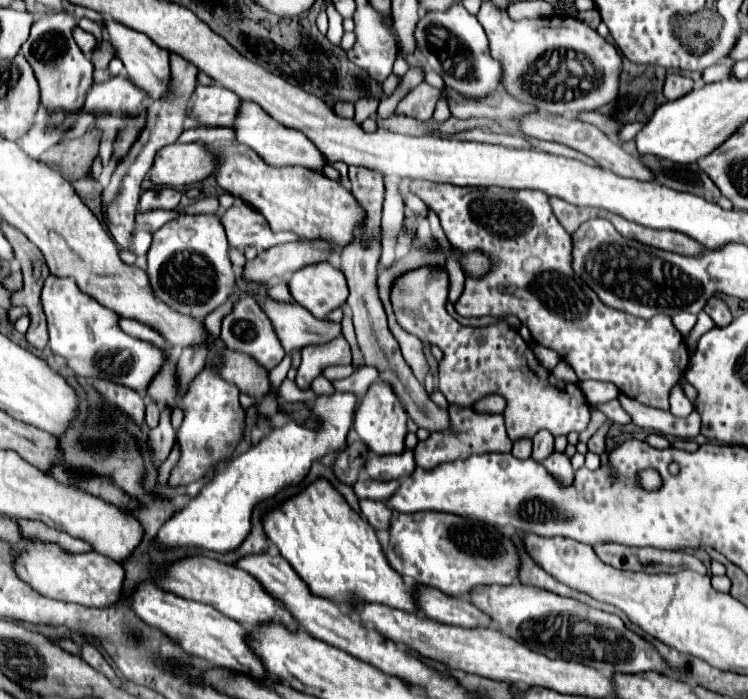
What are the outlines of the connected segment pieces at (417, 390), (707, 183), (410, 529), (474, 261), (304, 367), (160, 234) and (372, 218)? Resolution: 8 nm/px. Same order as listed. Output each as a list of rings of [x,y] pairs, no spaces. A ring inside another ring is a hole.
[[[356,228],[354,244],[344,248],[340,252],[340,258],[342,258],[340,270],[346,276],[346,282],[348,282],[348,288],[350,288],[350,296],[348,296],[346,302],[352,308],[352,314],[354,314],[354,330],[356,330],[358,346],[360,346],[362,354],[364,354],[364,364],[366,366],[374,366],[380,372],[378,380],[388,384],[392,390],[396,390],[396,396],[400,398],[406,414],[418,424],[418,428],[426,428],[430,434],[432,432],[448,432],[448,430],[452,430],[448,412],[438,408],[426,396],[424,386],[412,374],[410,366],[402,358],[402,352],[400,352],[400,346],[398,346],[396,338],[388,330],[386,312],[384,312],[382,302],[380,302],[380,298],[376,294],[376,268],[378,268],[378,260],[380,260],[380,244],[374,244],[372,248],[364,248],[364,230]]]
[[[652,156],[642,158],[648,168],[652,168],[658,184],[664,184],[676,192],[690,192],[696,194],[708,202],[718,204],[724,210],[732,210],[732,202],[720,194],[716,184],[702,172],[698,170],[696,164],[670,164],[670,162],[658,162]]]
[[[448,512],[398,514],[390,526],[390,546],[386,550],[386,556],[388,564],[408,582],[438,588],[442,592],[448,592],[448,596],[468,596],[476,586],[518,582],[518,568],[520,568],[518,546],[490,524],[472,522]]]
[[[472,252],[468,256],[462,256],[460,262],[462,262],[464,272],[468,272],[472,276],[480,276],[480,274],[488,272],[488,268],[490,268],[490,260],[486,256],[480,256],[480,252]]]
[[[334,338],[330,342],[322,345],[310,345],[300,350],[302,354],[302,362],[296,374],[296,384],[298,388],[306,390],[310,388],[310,382],[322,374],[322,370],[326,366],[332,364],[350,364],[352,360],[352,352],[345,338]]]
[[[180,216],[156,230],[148,250],[146,274],[160,302],[194,320],[202,320],[224,304],[232,294],[236,278],[228,258],[228,240],[218,216]]]
[[[350,166],[350,192],[364,212],[368,212],[368,232],[380,232],[380,214],[384,202],[384,176],[370,168]]]

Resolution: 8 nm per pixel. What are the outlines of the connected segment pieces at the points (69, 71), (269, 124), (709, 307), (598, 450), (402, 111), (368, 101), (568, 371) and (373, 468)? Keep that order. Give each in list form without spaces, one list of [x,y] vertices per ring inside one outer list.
[[[54,12],[42,16],[38,22],[32,24],[28,40],[22,44],[22,56],[30,62],[30,66],[36,72],[38,84],[40,84],[40,104],[44,110],[44,116],[50,118],[54,112],[62,110],[66,114],[64,124],[60,130],[66,130],[72,126],[78,118],[78,110],[84,104],[86,92],[92,86],[92,62],[84,56],[84,52],[78,48],[72,28],[76,28],[76,18],[68,12]]]
[[[250,100],[240,102],[232,130],[236,132],[236,142],[250,146],[254,152],[258,152],[272,166],[278,166],[278,164],[280,166],[294,166],[296,164],[296,166],[304,166],[304,168],[312,168],[312,170],[322,170],[322,166],[326,164],[320,150],[304,134],[290,130],[290,128],[284,128],[272,116],[268,116],[258,104],[254,104]]]
[[[712,296],[708,300],[708,304],[704,306],[704,312],[714,320],[716,326],[726,326],[728,322],[732,322],[732,312],[730,312],[728,304],[724,300],[720,300],[718,296]]]
[[[596,432],[587,443],[588,450],[598,455],[606,452],[606,432]]]
[[[422,82],[420,86],[416,86],[396,108],[398,116],[410,116],[416,120],[426,122],[428,118],[432,118],[432,112],[436,108],[436,102],[442,98],[442,90],[430,86],[428,82]]]
[[[360,98],[354,105],[354,120],[358,124],[361,124],[362,121],[365,121],[376,113],[378,105],[379,101],[375,98]]]
[[[560,360],[558,362],[558,366],[552,370],[560,380],[564,380],[564,382],[578,382],[578,376],[576,376],[576,372],[570,368],[570,364],[568,362],[564,362],[564,360]]]
[[[406,450],[398,456],[374,456],[368,454],[364,468],[362,468],[368,478],[372,480],[398,480],[402,476],[408,476],[414,470],[414,458],[412,458],[412,450]]]

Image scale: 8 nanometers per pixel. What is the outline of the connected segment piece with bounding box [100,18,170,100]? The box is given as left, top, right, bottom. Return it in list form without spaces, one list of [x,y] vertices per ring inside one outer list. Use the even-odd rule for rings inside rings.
[[[102,20],[100,22],[102,28],[108,32],[108,40],[112,42],[114,46],[114,52],[116,52],[116,58],[120,58],[126,66],[126,72],[128,72],[128,78],[140,86],[142,90],[146,90],[150,94],[152,100],[156,98],[162,98],[166,92],[168,92],[168,80],[170,80],[170,64],[168,64],[168,50],[160,48],[158,44],[154,44],[148,36],[116,22],[116,20]]]

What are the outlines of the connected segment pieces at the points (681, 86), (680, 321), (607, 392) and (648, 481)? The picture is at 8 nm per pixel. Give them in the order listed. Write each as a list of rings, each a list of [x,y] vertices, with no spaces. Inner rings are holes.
[[[668,72],[666,82],[664,82],[664,96],[666,100],[676,100],[684,94],[688,94],[694,88],[692,78],[680,74],[680,72]]]
[[[680,312],[680,314],[676,314],[676,316],[672,318],[672,322],[674,322],[674,326],[680,330],[680,334],[682,334],[684,338],[688,338],[690,330],[692,330],[694,324],[696,324],[696,316],[694,316],[694,314],[688,314],[688,312]]]
[[[586,380],[586,382],[580,382],[580,388],[582,388],[586,400],[588,400],[592,406],[598,406],[598,404],[610,402],[610,400],[618,398],[618,394],[620,394],[620,390],[618,390],[612,382]]]
[[[642,470],[638,474],[638,486],[642,486],[644,490],[658,490],[662,486],[662,478],[656,470]]]

